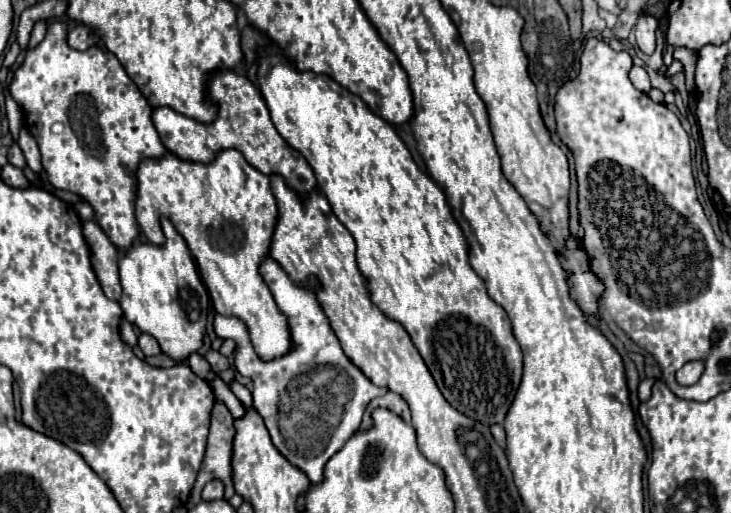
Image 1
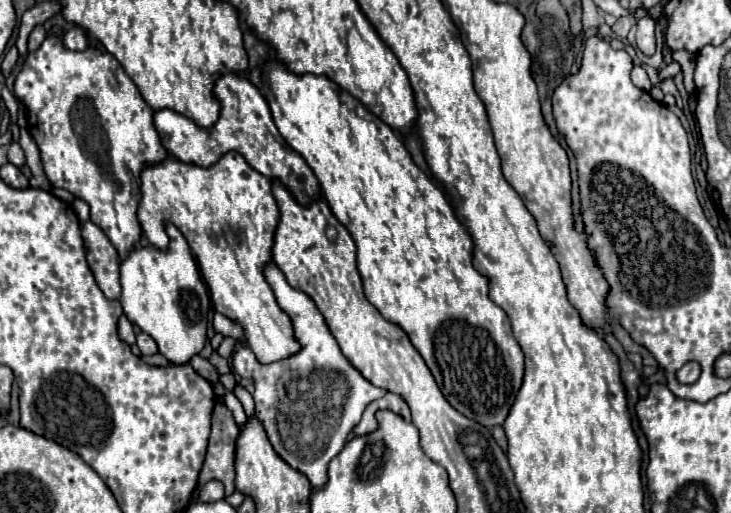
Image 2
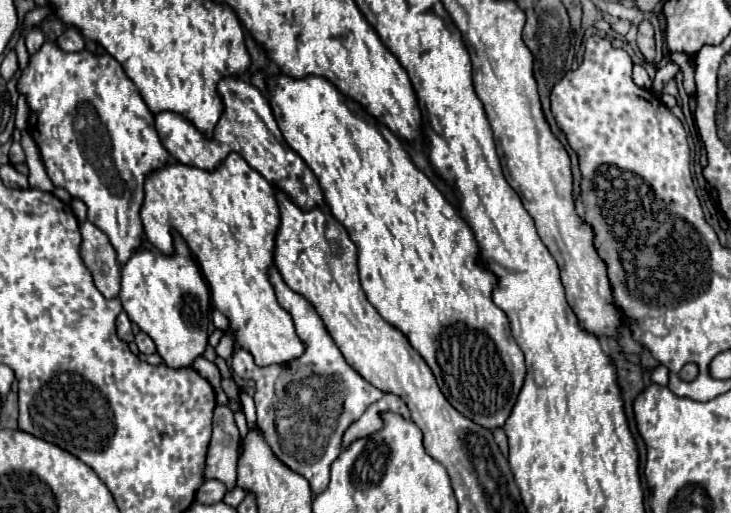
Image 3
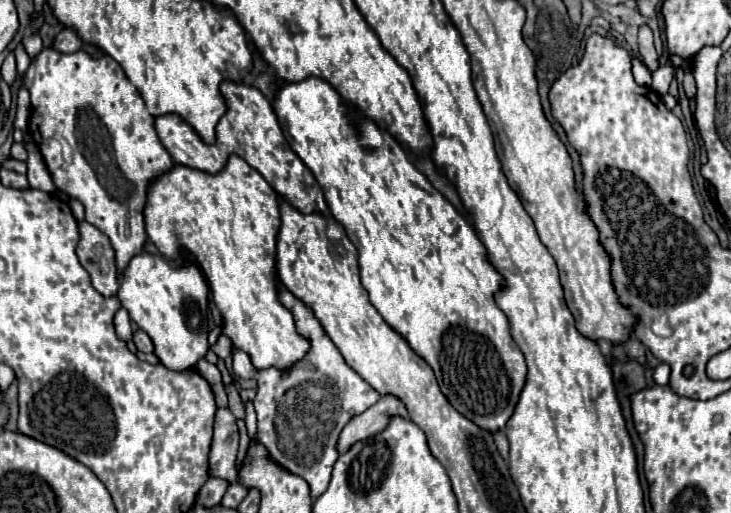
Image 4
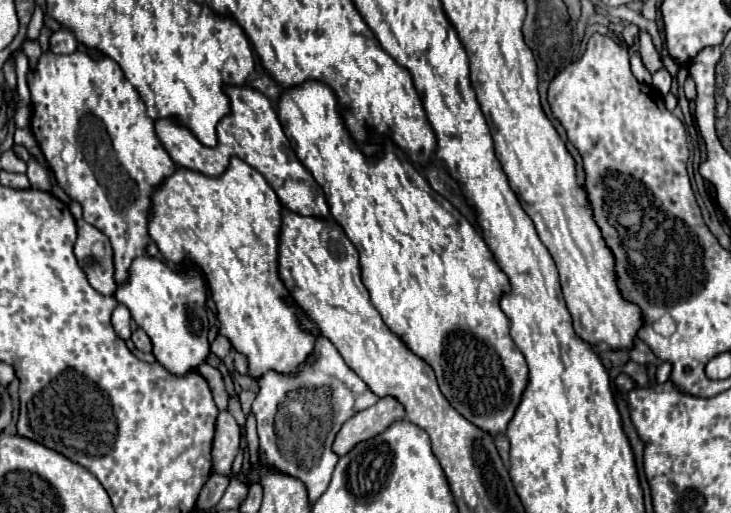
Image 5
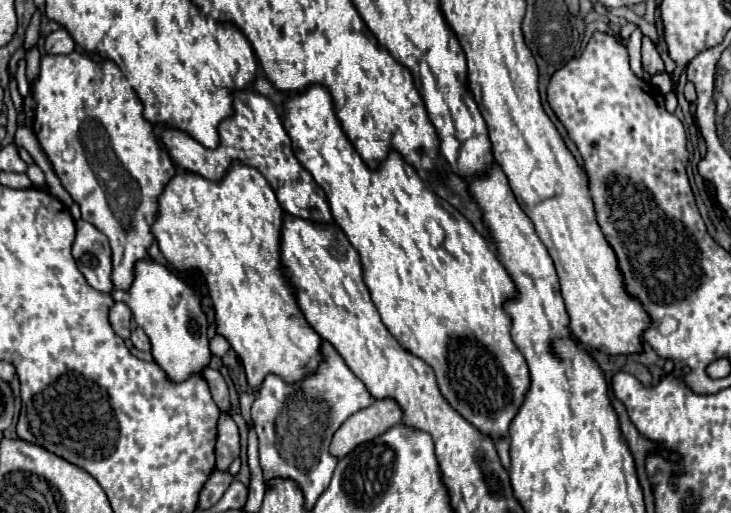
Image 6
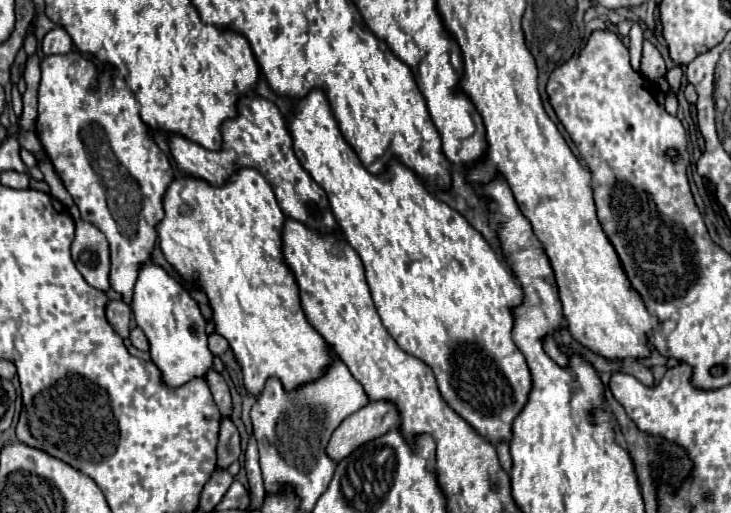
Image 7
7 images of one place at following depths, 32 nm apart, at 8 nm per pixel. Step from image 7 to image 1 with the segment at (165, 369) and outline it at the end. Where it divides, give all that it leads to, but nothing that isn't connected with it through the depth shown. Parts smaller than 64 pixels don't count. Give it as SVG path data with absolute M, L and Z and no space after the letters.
M160 218L160 224L166 236L166 242L162 246L150 242L134 242L118 258L122 284L120 306L128 322L138 326L140 332L152 334L164 354L182 362L188 358L188 354L196 352L202 346L210 298L182 236L176 232L168 218Z

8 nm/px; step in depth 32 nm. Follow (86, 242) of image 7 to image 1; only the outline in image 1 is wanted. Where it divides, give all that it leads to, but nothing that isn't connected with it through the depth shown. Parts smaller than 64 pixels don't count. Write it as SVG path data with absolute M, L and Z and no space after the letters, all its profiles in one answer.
M84 222L84 236L92 250L92 266L110 300L120 300L122 288L118 280L118 248L110 242L96 222Z

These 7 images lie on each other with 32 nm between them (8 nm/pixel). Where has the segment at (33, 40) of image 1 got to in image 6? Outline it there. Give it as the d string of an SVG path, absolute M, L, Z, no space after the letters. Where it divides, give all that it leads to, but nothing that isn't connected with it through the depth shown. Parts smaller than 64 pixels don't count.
M38 46L26 50L26 62L28 62L28 82L34 82L34 76L38 76L38 60L40 60Z

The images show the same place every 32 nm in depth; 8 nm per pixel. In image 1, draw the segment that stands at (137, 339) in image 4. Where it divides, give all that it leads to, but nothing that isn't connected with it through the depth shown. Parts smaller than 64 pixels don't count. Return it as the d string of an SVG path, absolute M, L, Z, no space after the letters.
M140 334L138 346L140 346L140 350L142 350L146 356L158 356L158 354L160 354L160 346L158 346L156 338L152 338L150 334Z

